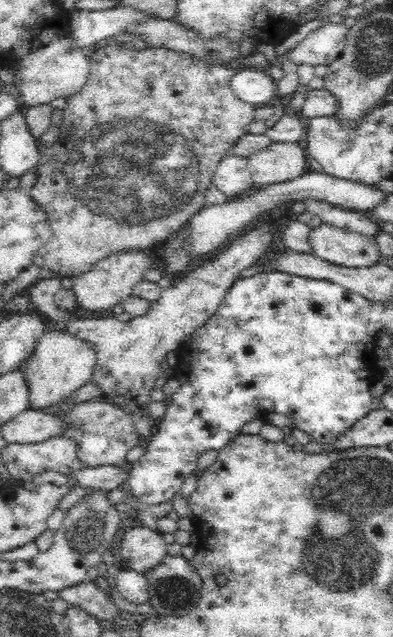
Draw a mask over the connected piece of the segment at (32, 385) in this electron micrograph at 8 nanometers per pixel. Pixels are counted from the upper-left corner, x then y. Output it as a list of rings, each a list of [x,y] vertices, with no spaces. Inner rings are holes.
[[[50,328],[36,341],[34,352],[24,366],[25,381],[28,383],[29,408],[37,409],[60,403],[75,390],[85,386],[93,375],[96,362],[94,349],[85,340]]]

